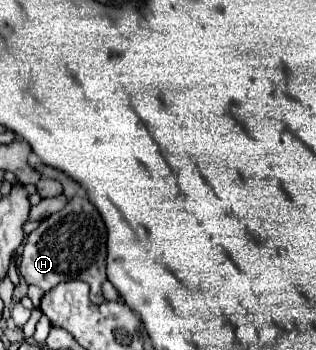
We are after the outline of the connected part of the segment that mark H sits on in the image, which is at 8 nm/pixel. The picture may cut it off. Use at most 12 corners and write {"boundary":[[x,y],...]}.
{"boundary":[[86,197],[42,219],[18,271],[50,291],[72,279],[104,301],[106,225]]}

